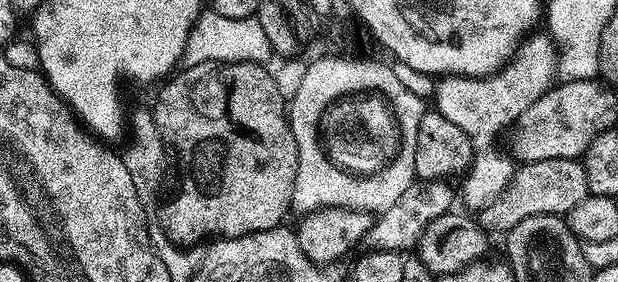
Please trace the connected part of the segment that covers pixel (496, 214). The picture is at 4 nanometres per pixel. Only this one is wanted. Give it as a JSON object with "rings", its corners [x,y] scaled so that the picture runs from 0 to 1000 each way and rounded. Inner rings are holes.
{"rings":[[[896,560],[850,574],[832,606],[822,660],[798,723],[773,748],[772,784],[790,823],[819,823],[856,766],[922,762],[924,745],[934,738],[934,723],[940,723],[940,709],[947,709],[951,684],[942,571],[927,560]]]}

